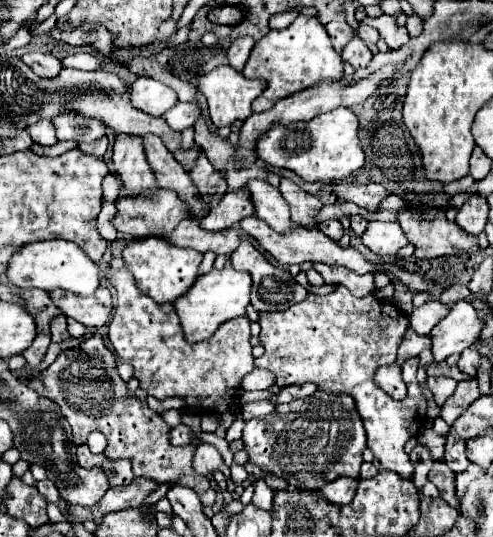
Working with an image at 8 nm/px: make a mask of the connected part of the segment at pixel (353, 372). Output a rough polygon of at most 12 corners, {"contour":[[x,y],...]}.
{"contour":[[338,284],[262,312],[258,368],[278,386],[352,396],[380,468],[412,478],[426,424],[418,356],[404,400],[376,368],[410,326]]}

